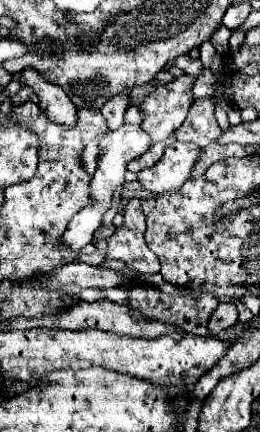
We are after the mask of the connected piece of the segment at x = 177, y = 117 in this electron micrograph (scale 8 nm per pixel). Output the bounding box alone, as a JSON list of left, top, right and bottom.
[139,76,195,144]

